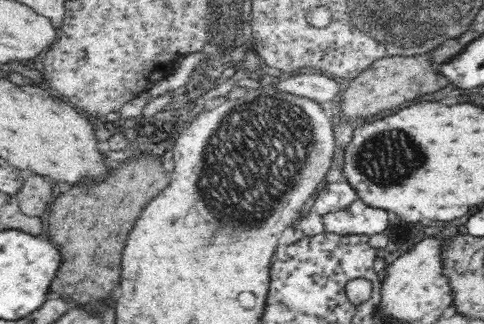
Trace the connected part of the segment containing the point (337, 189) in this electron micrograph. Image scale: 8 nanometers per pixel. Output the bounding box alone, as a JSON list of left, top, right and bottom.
[312,182,357,216]

